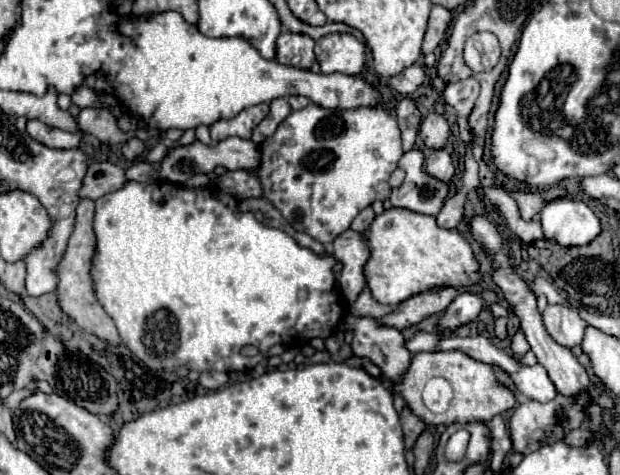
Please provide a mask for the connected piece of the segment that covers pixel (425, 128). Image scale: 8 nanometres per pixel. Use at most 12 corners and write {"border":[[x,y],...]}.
{"border":[[429,113],[419,127],[421,141],[441,149],[449,137],[449,123]]}

